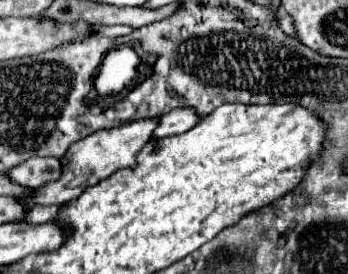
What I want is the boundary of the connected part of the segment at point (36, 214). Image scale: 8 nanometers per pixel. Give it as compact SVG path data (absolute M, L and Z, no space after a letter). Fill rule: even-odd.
M57 205L55 207L33 207L31 213L27 215L27 221L23 223L29 223L29 225L43 225L47 221L51 221L51 217L55 217L57 213Z

